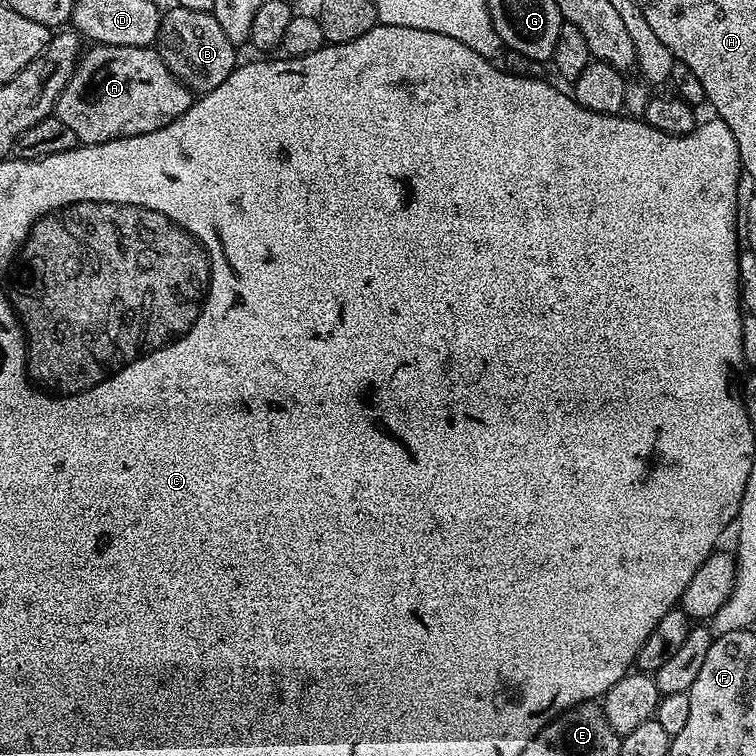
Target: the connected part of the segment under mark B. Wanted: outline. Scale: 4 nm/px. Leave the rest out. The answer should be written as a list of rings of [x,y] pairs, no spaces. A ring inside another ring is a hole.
[[[173,6],[169,12],[165,11],[160,18],[158,51],[164,65],[194,94],[203,94],[222,86],[222,82],[226,82],[226,78],[230,78],[232,71],[238,67],[237,45],[226,38],[222,26],[218,26],[218,18],[202,10]]]

